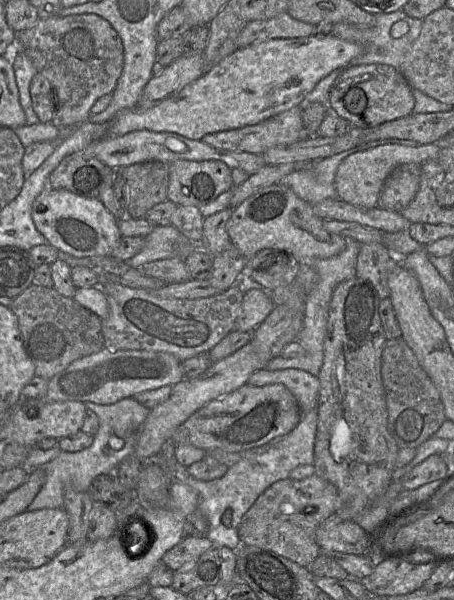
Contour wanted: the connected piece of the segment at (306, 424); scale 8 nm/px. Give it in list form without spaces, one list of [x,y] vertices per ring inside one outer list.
[[[317,409],[301,414],[298,425],[292,431],[266,445],[244,451],[244,456],[237,463],[228,467],[221,478],[214,480],[202,481],[191,476],[187,467],[175,459],[175,446],[171,439],[165,442],[155,459],[159,455],[166,458],[167,471],[165,472],[173,481],[187,484],[197,492],[198,509],[209,523],[206,537],[216,546],[236,549],[239,545],[238,526],[243,515],[258,496],[273,483],[289,478],[291,471],[296,467],[313,465],[317,418]]]

